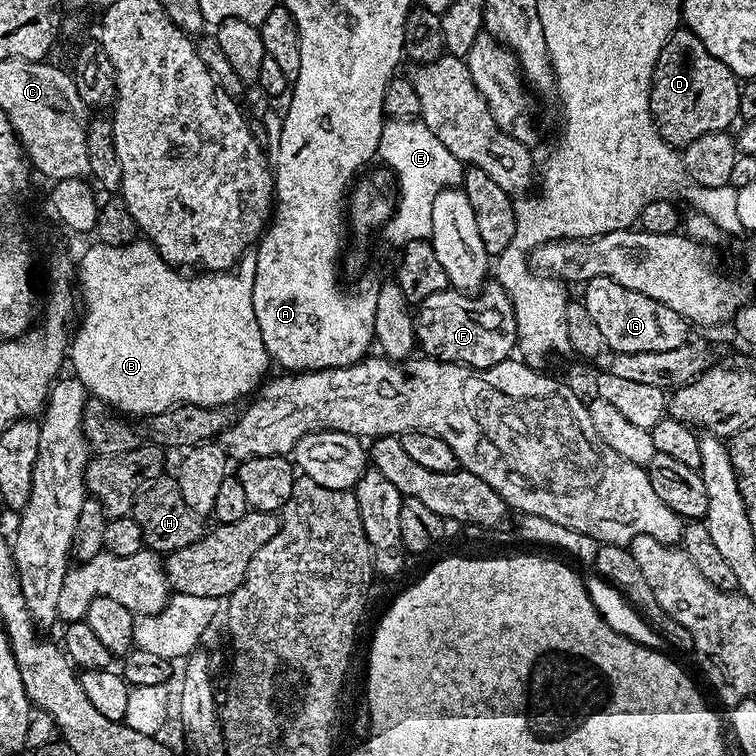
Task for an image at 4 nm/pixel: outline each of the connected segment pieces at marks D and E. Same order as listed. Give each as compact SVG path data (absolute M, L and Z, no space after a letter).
M687 30L673 32L666 46L658 54L658 62L652 70L652 89L650 90L650 110L652 111L652 123L655 124L658 134L670 145L685 146L704 134L714 134L731 129L732 123L737 123L740 114L740 90L741 81L729 68L702 42L696 35Z
M419 118L411 120L389 119L382 130L379 159L396 174L398 199L392 219L384 226L383 239L395 246L412 240L428 240L432 235L432 207L441 188L459 185L464 179L465 165L461 164Z

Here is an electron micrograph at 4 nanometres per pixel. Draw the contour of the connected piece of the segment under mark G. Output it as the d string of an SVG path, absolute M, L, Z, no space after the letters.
M594 277L583 285L582 303L590 310L590 318L602 330L609 349L612 352L638 354L639 352L661 352L674 350L678 346L689 343L690 325L684 317L679 316L670 306L658 302L654 298L646 298L646 294L638 294L638 290L626 290L626 286L618 286L610 278Z

